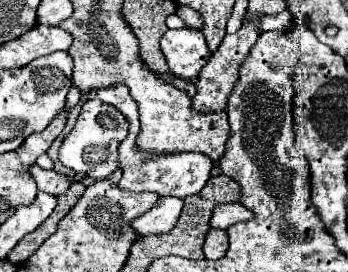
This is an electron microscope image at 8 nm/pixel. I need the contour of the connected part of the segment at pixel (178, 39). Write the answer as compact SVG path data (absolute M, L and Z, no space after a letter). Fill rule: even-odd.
M191 28L167 30L161 38L161 50L171 74L185 80L195 80L211 56L205 36Z

